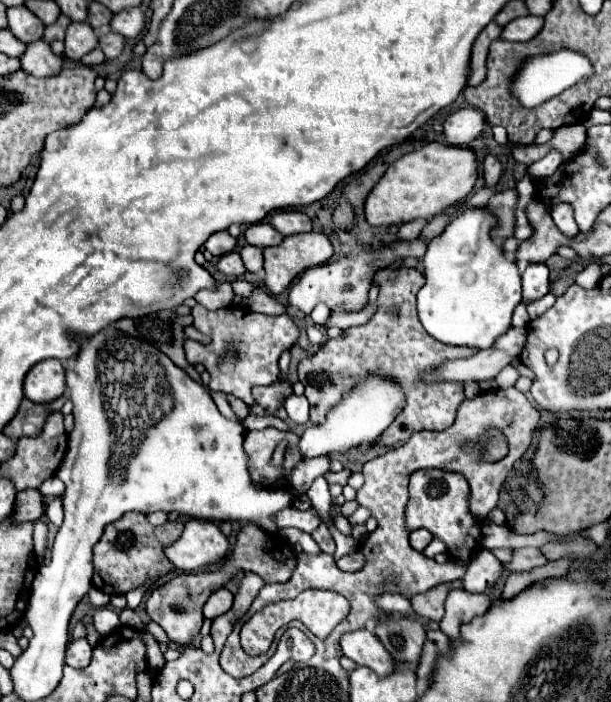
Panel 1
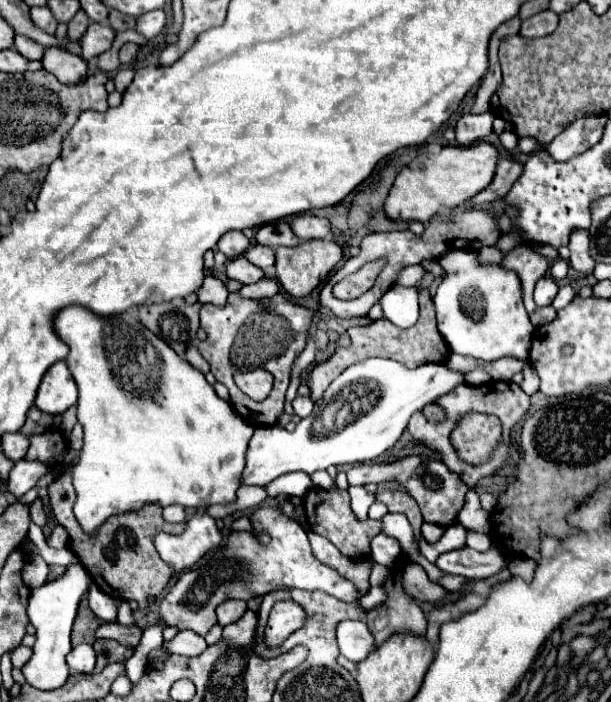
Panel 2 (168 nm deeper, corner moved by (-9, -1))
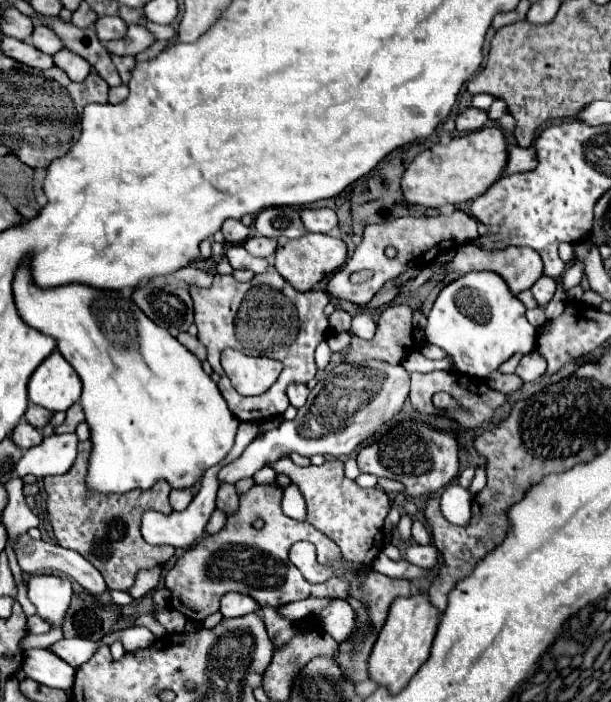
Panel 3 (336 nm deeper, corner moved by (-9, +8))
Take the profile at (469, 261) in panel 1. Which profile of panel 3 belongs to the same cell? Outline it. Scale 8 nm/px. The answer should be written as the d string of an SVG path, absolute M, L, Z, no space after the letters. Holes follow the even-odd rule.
M466 273L444 287L428 315L426 341L444 349L456 369L468 377L484 379L514 353L530 353L536 345L536 329L526 319L526 307L510 293L496 273Z

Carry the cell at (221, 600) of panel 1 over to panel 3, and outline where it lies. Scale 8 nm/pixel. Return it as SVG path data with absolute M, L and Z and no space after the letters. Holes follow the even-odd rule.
M228 593L220 601L220 613L224 617L244 617L256 611L260 611L260 605L252 597L242 593Z

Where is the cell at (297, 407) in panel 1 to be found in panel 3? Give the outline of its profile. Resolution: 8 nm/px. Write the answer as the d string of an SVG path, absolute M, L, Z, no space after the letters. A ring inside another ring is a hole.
M292 383L292 385L288 385L288 389L286 389L288 401L290 401L290 405L296 407L296 409L300 409L300 407L306 403L308 393L310 393L310 391L308 391L308 387L306 387L304 383Z

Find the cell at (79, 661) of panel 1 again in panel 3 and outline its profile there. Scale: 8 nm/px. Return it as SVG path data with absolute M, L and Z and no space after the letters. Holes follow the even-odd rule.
M60 639L50 647L50 651L60 655L60 659L66 661L68 665L78 669L82 663L88 661L88 657L92 657L96 647L98 641L90 641L90 639Z

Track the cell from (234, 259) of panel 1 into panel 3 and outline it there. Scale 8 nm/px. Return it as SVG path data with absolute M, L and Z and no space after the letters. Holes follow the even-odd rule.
M232 245L232 247L228 247L228 249L226 249L226 257L228 257L228 261L230 261L230 265L232 265L234 269L248 269L248 271L252 271L252 273L264 273L264 271L270 267L270 263L268 263L266 259L256 259L256 257L252 257L242 245Z

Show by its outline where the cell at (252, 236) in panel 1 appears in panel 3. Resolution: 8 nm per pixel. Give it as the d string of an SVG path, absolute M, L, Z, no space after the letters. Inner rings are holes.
M276 207L276 209L264 209L258 213L254 221L254 229L264 237L290 237L298 239L306 233L300 213L296 207Z

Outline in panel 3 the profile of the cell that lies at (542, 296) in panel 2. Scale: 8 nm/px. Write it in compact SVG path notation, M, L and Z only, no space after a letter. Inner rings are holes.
M540 277L540 279L532 285L530 291L534 293L534 299L538 301L538 307L546 307L548 301L552 299L554 291L556 291L556 281L550 279L550 277Z

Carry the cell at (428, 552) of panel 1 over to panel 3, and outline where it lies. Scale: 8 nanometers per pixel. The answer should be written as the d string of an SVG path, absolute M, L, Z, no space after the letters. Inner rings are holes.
M414 521L414 523L412 523L412 539L414 539L418 545L428 545L428 543L430 543L430 533L426 531L426 527L424 527L420 521Z

